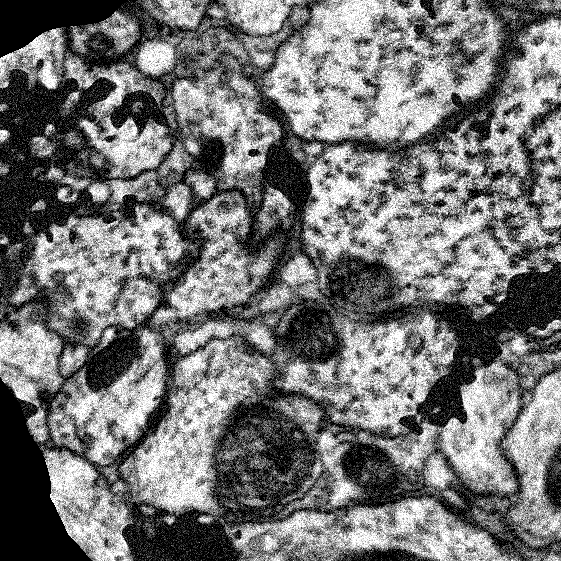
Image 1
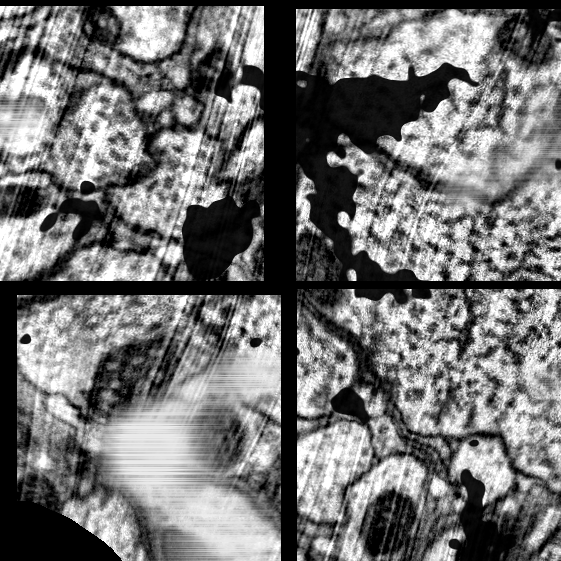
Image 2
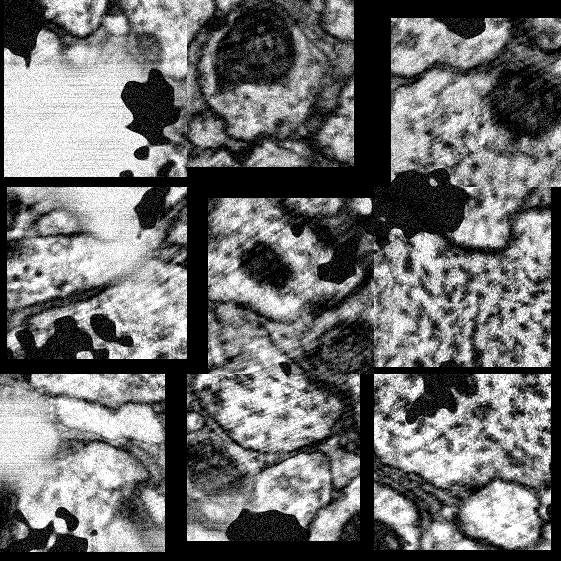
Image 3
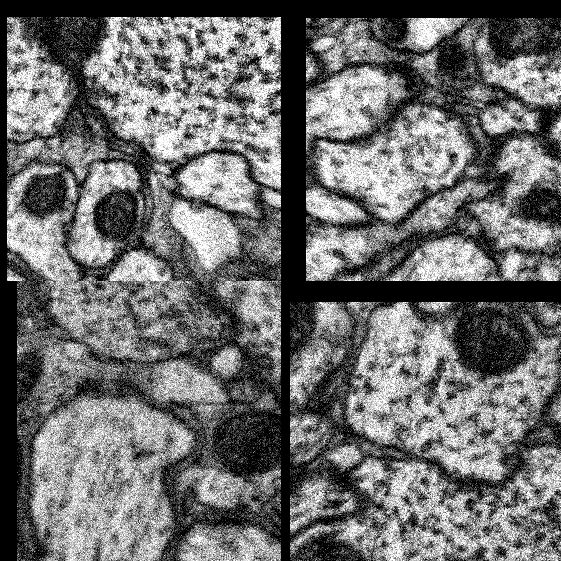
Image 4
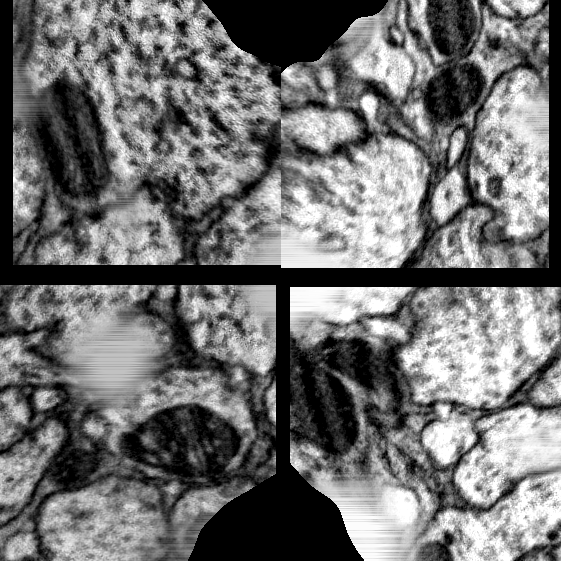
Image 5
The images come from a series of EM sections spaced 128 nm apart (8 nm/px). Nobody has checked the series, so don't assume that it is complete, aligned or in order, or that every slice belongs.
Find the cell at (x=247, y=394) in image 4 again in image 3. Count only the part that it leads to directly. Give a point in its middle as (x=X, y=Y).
(x=191, y=422)

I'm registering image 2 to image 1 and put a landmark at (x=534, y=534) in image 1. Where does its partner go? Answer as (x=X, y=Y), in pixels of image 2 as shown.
(x=324, y=555)

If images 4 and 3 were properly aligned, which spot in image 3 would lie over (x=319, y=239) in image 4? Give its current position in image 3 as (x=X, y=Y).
(x=55, y=260)

